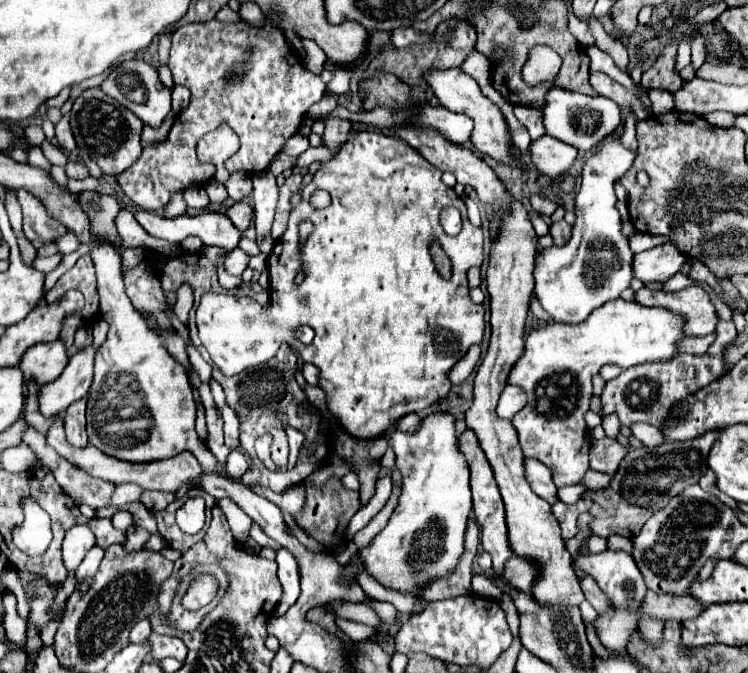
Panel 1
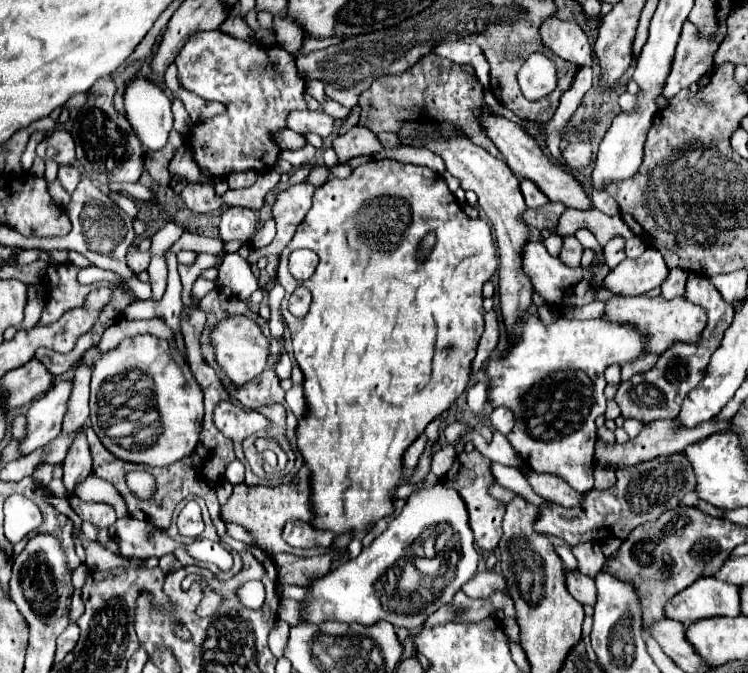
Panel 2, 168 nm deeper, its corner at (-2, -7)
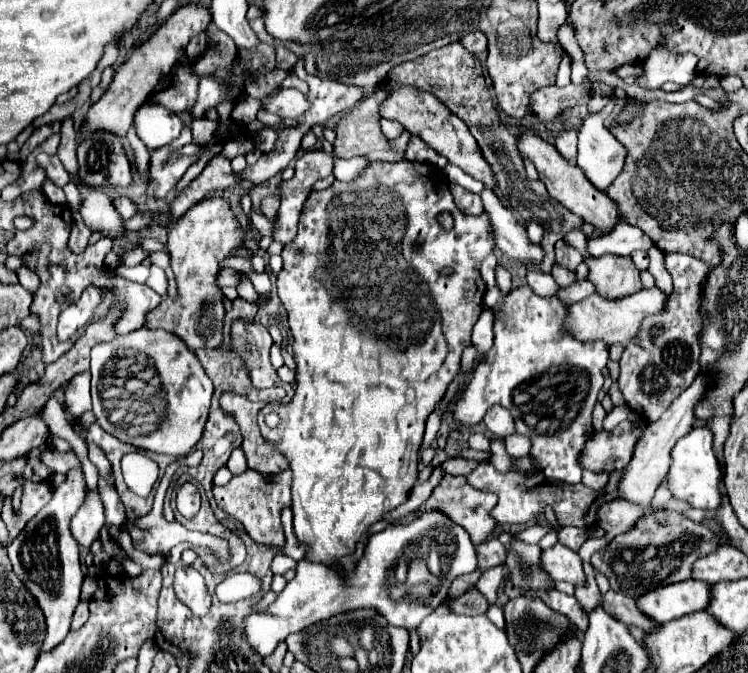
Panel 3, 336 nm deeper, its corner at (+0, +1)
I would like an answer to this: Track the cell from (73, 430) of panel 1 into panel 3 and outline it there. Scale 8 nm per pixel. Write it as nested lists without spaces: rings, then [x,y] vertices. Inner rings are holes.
[[[71,470],[67,474],[67,482],[55,488],[51,502],[27,522],[25,530],[9,546],[9,558],[15,568],[15,574],[39,600],[39,606],[47,616],[47,640],[43,644],[43,650],[55,648],[55,644],[59,644],[69,634],[71,618],[79,604],[83,572],[79,560],[79,546],[71,536],[69,522],[77,512],[77,508],[83,504],[83,500],[85,500],[85,474],[83,470]]]

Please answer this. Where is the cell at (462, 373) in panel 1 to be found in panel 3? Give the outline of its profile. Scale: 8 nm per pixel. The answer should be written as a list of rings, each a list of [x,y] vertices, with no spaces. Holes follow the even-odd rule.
[[[497,264],[497,268],[495,268],[495,280],[497,280],[497,286],[501,288],[503,294],[511,290],[511,274],[509,274],[509,270],[505,270],[505,268],[499,266],[499,264]]]

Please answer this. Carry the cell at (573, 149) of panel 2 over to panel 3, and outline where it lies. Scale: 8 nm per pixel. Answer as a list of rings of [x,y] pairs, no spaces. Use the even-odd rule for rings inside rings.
[[[607,105],[599,112],[599,114],[589,114],[583,124],[579,126],[579,156],[577,156],[577,164],[585,170],[587,178],[599,188],[599,190],[605,190],[623,170],[623,164],[625,164],[625,156],[627,156],[627,150],[625,146],[611,134],[611,130],[607,130],[604,125],[604,118],[608,117],[611,112],[605,110]]]

